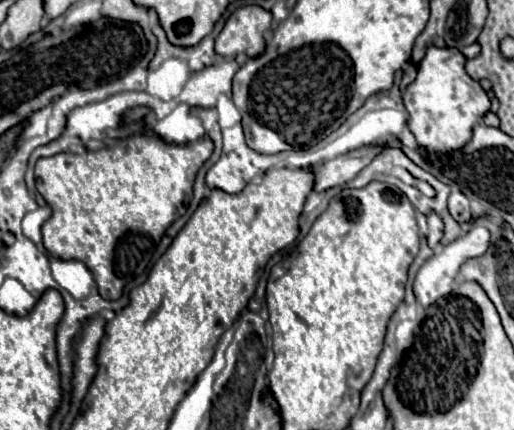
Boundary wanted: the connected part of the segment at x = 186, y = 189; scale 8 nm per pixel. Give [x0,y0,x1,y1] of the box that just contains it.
[35,107,213,301]

